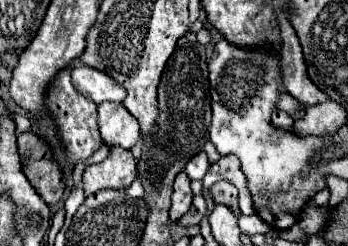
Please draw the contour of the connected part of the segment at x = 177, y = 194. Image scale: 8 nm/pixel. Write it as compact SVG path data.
M179 173L175 183L173 183L173 195L171 195L171 209L169 209L169 219L173 223L179 221L181 215L185 215L191 207L191 187L189 187L189 177L187 173Z

